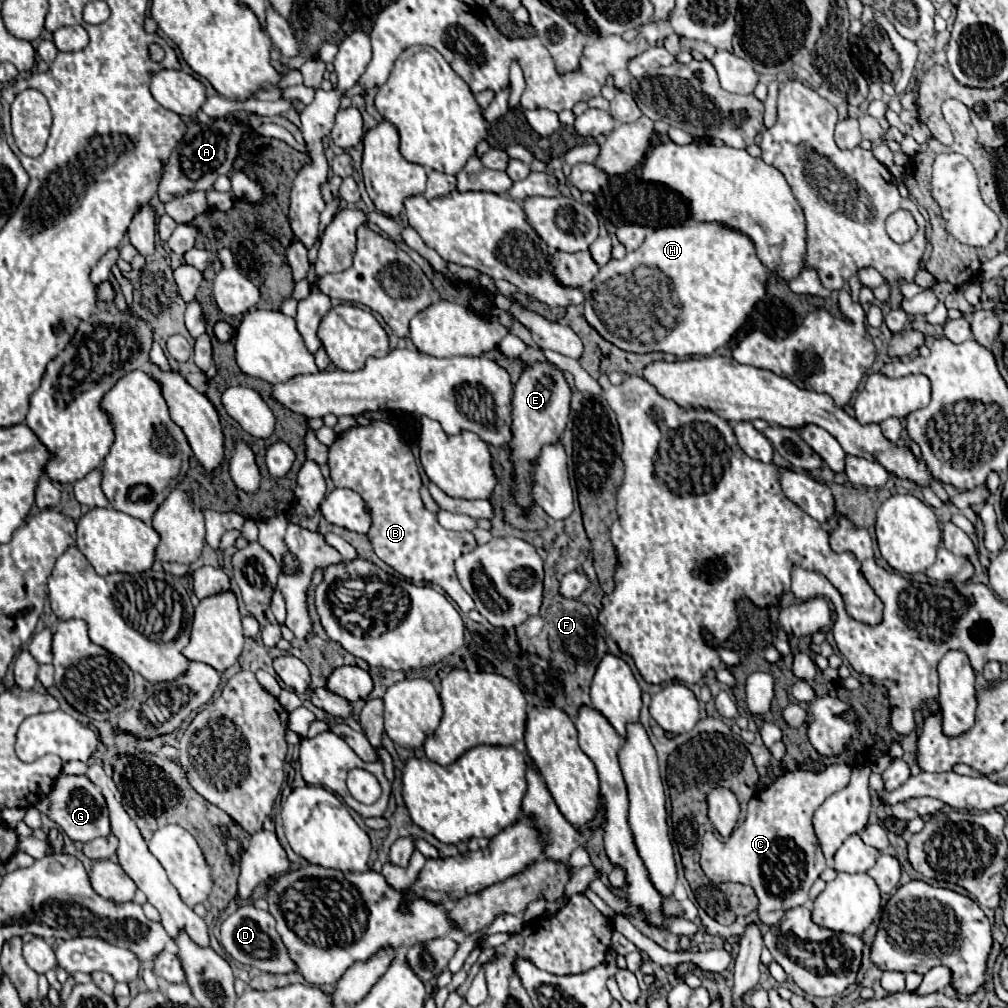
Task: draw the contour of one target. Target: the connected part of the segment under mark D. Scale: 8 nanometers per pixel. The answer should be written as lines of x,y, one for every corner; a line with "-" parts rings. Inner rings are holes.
244,904
240,906
234,914
230,914
224,922
222,922
222,936
220,942
224,946
224,950
238,962
258,968
262,972
270,972
270,974
290,974
296,972
294,960
290,958
282,938
278,938
276,926
274,926
274,916
270,912
258,910
252,904

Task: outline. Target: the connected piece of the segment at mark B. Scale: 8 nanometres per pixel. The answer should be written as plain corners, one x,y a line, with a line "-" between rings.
372,422
368,428
358,426
338,434
336,442
330,446
328,466
336,488
350,488
368,502
372,514
368,538
376,556
414,582
440,586
462,612
470,612
474,600
460,586
454,572
454,560
468,548
474,550
476,540
470,532
442,528
436,514
424,508
418,494
422,480
411,447
403,442
396,428
388,422

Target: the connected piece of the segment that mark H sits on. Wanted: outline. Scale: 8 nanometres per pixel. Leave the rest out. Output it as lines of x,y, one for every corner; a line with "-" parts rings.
684,220
678,226
654,229
638,250
626,254
624,260
610,260
604,268
600,268
600,272
594,276
596,288
584,302
584,316
602,338
624,352
666,352
678,358
710,356
716,352
716,348
728,344
746,316
752,312
754,304
764,298
766,280
768,274
748,236
720,224
698,224
694,220

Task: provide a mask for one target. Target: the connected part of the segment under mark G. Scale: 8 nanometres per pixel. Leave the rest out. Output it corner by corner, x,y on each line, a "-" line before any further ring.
62,772
56,778
50,794
36,804
36,810
40,814
46,814
72,840
90,842
98,836
108,836
110,834
110,814
108,814
106,800
104,800
102,792
86,776
76,776
76,774
64,774

